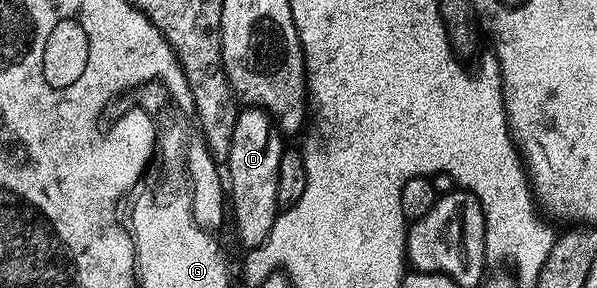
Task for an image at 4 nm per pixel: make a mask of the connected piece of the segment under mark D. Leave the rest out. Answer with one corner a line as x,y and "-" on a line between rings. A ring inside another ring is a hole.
251,106
238,110
235,133
231,133
227,191
231,196
231,223
237,226
237,239
245,249
263,245
271,233
271,225
275,225
277,220
279,157
282,150
283,136
266,111

